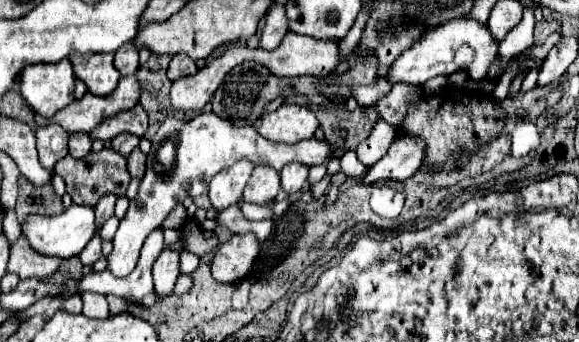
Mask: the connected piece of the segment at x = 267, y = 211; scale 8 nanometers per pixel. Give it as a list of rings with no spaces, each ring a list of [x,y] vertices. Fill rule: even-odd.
[[[273,201],[271,203],[263,203],[263,205],[253,205],[253,203],[241,203],[243,215],[251,221],[255,219],[273,219]]]

